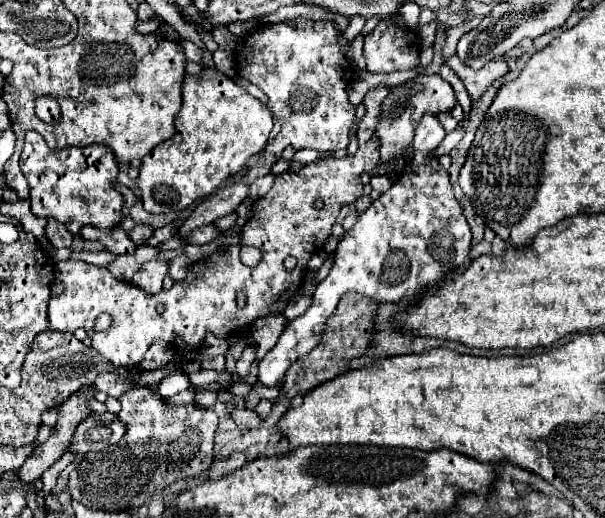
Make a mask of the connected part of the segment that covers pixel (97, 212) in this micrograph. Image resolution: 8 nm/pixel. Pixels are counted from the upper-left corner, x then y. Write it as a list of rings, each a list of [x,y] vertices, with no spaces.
[[[28,131],[24,150],[20,156],[20,170],[30,184],[32,212],[42,218],[56,218],[66,224],[72,234],[78,234],[84,224],[98,228],[114,228],[122,220],[124,198],[112,188],[118,176],[118,162],[108,146],[70,146],[68,150],[52,150],[44,138],[35,131]]]

